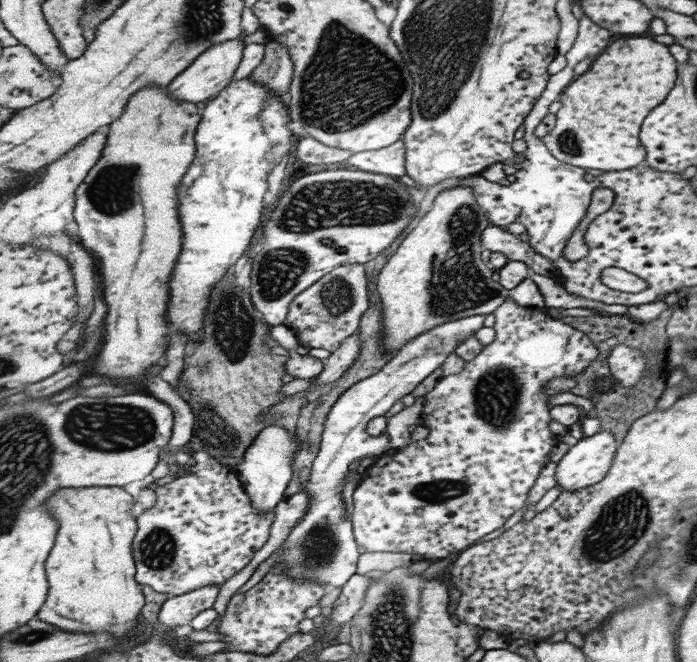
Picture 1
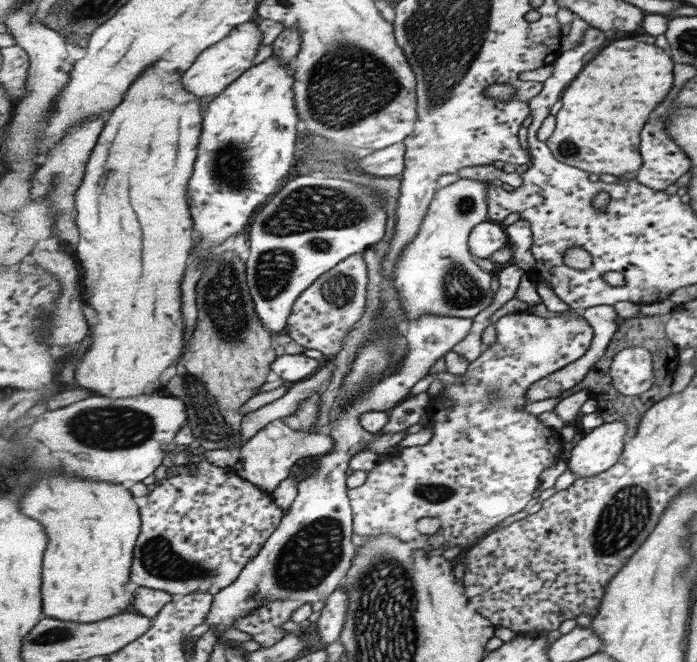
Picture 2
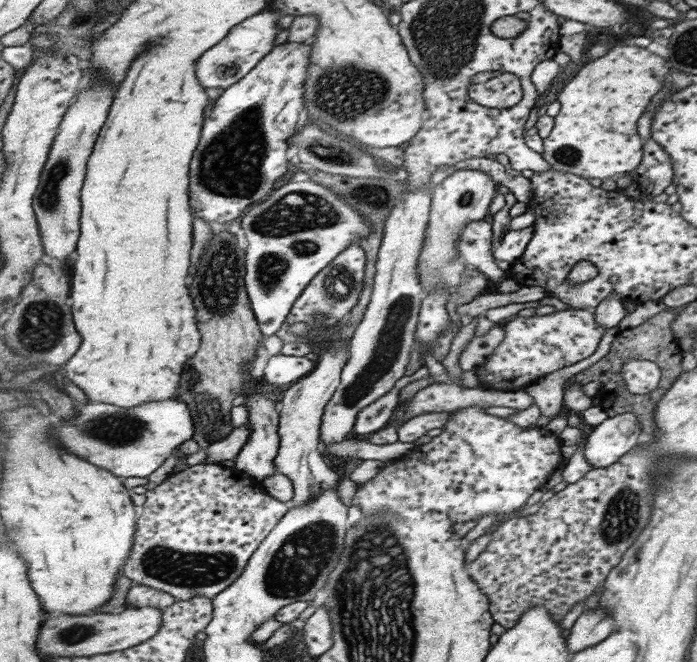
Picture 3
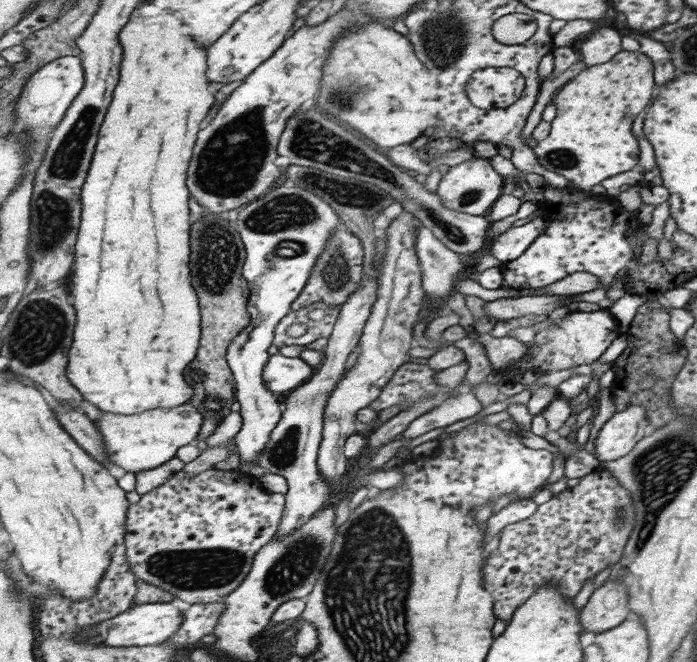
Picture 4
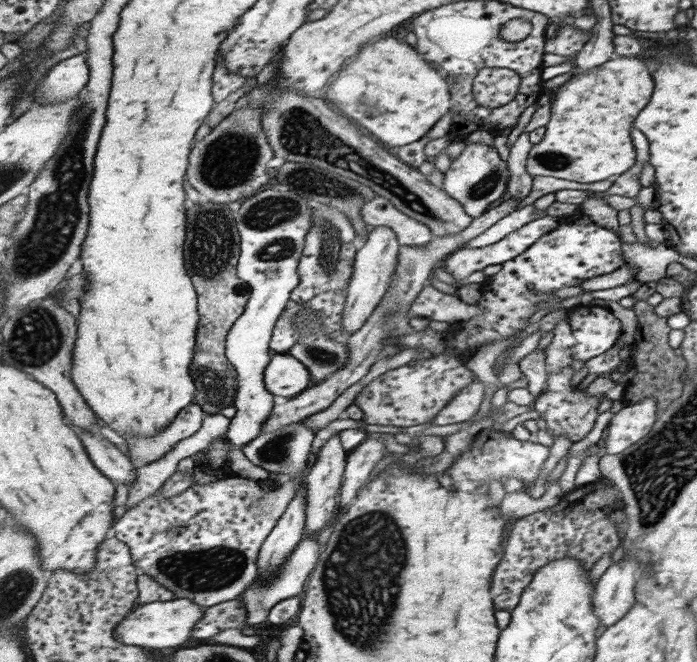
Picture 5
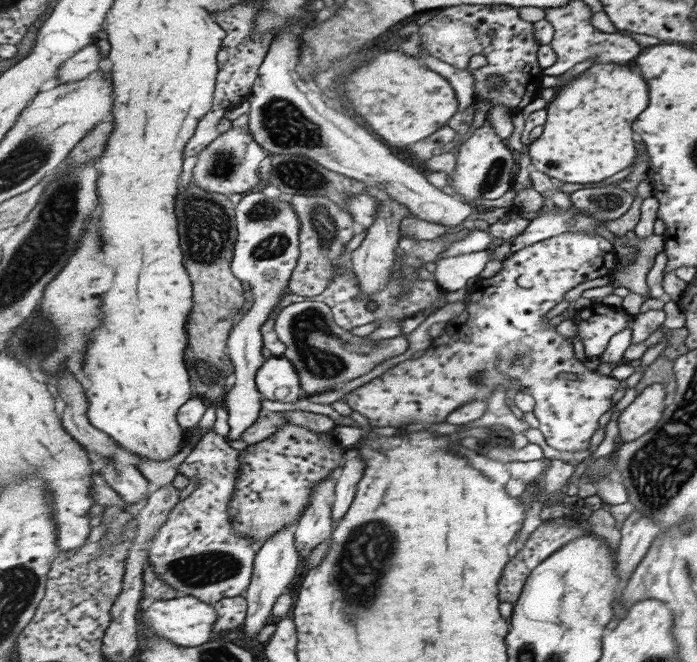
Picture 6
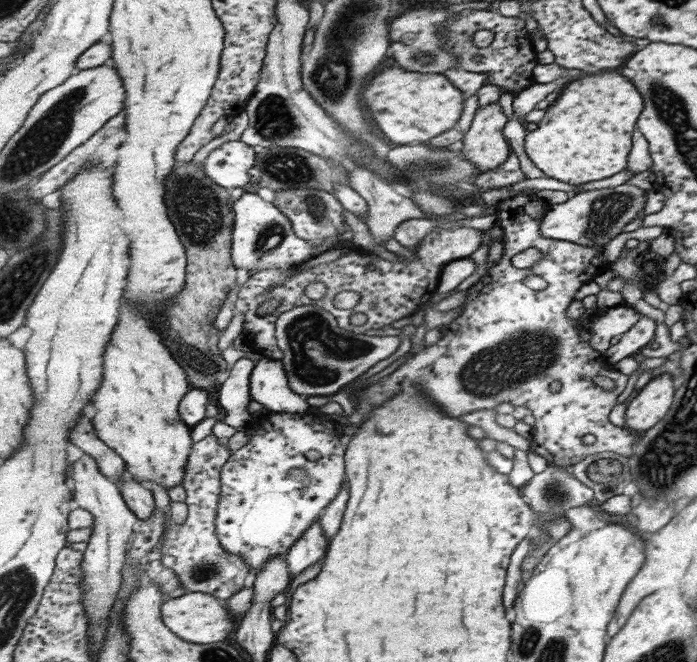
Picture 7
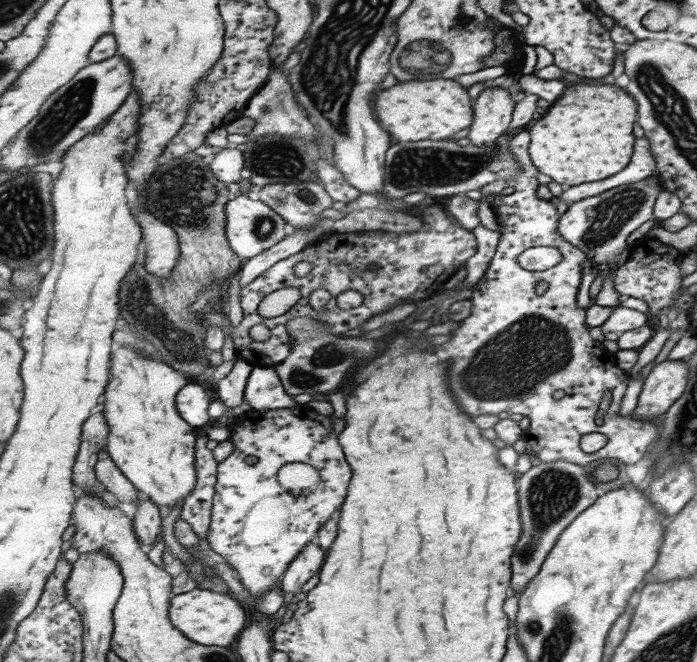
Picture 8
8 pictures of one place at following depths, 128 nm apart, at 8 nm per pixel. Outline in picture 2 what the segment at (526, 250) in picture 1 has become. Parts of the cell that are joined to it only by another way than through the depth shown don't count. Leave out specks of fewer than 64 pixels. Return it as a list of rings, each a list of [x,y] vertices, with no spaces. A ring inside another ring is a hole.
[[[491,220],[482,222],[473,229],[472,236],[469,238],[473,256],[489,260],[492,260],[493,253],[503,249],[509,242],[510,238],[505,226]]]

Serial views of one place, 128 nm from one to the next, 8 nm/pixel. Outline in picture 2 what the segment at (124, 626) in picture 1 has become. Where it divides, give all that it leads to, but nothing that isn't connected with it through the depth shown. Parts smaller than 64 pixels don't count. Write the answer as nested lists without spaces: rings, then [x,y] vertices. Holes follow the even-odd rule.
[[[43,476],[23,500],[23,512],[45,525],[49,547],[44,557],[44,614],[65,622],[99,622],[127,613],[135,602],[135,591],[125,586],[132,581],[136,544],[142,518],[129,485],[97,480],[63,480],[65,476]]]

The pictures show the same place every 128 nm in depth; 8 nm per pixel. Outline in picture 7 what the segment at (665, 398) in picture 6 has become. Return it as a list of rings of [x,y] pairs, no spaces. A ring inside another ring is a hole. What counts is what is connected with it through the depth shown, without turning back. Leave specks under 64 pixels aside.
[[[668,373],[649,380],[629,404],[625,427],[642,434],[659,424],[672,409],[678,386]]]

